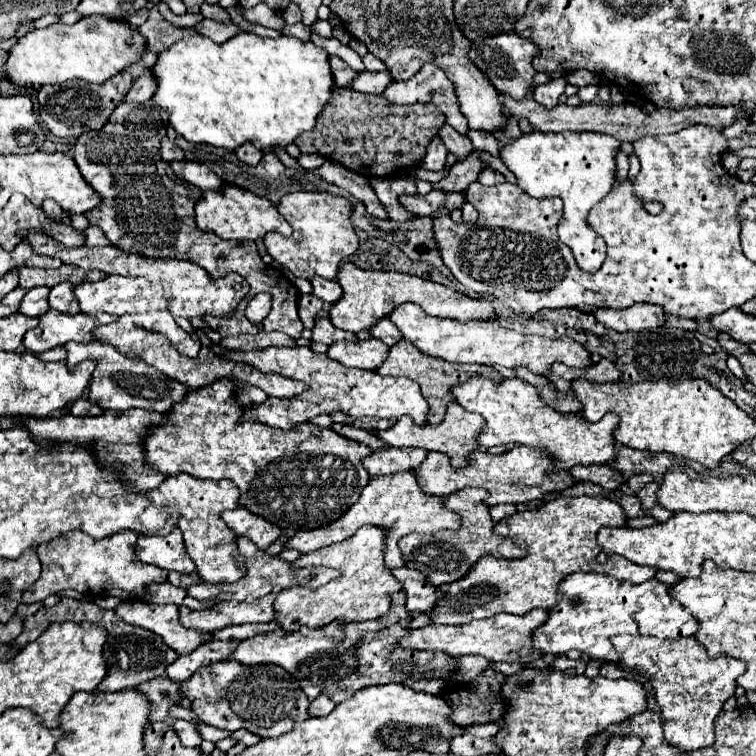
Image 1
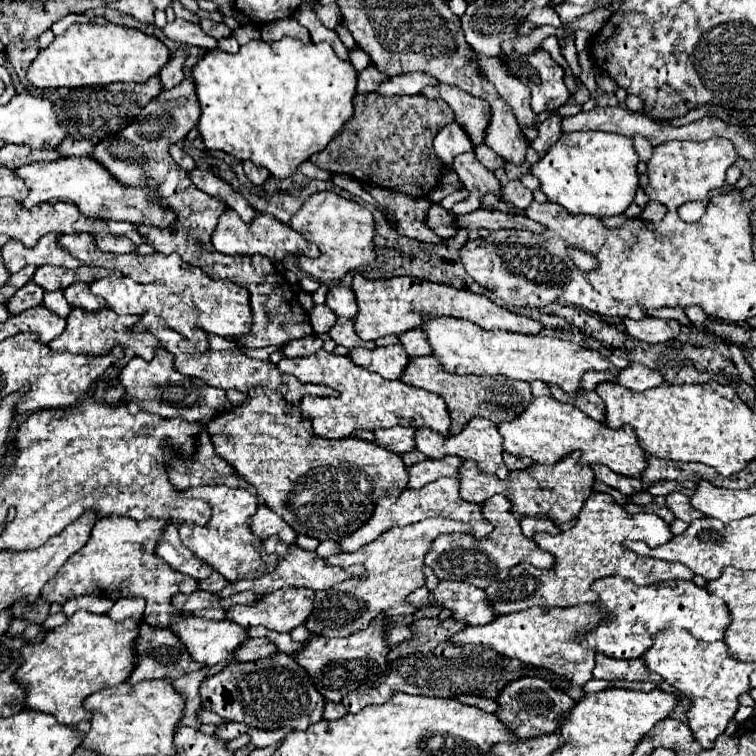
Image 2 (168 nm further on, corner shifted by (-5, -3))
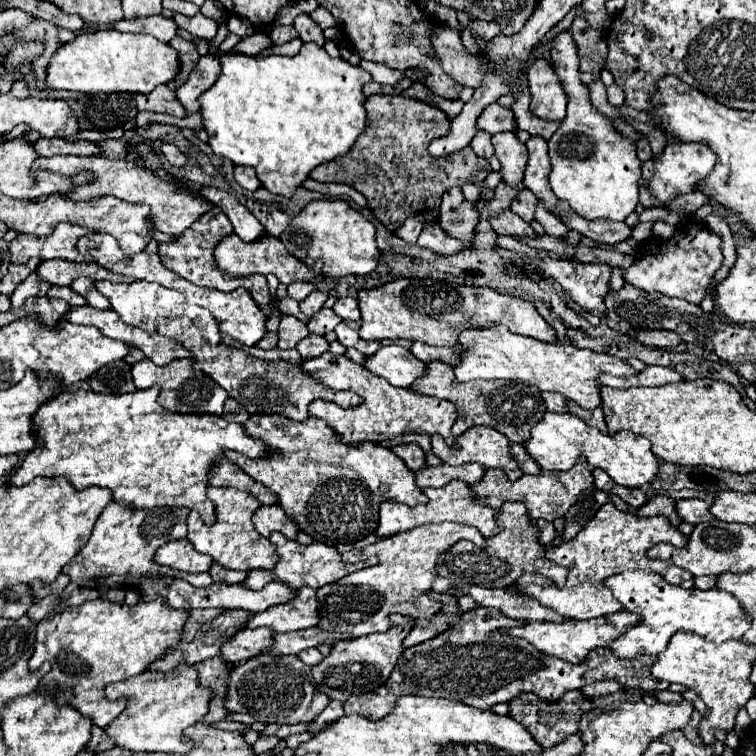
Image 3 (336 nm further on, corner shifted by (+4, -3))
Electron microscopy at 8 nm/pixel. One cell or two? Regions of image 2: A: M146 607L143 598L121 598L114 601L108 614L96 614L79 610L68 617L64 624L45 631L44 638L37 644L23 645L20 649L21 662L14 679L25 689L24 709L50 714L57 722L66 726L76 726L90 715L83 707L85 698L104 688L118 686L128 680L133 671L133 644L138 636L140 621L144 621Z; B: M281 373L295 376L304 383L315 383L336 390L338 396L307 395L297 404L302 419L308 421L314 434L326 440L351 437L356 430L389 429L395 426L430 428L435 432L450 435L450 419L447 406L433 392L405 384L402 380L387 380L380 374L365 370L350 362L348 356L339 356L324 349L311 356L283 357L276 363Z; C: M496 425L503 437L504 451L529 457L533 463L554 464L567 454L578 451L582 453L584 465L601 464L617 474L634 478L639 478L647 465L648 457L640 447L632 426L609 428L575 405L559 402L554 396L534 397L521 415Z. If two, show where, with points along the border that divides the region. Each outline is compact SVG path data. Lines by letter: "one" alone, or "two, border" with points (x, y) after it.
A: two, border (106, 615), (115, 621), (127, 618), (139, 621)
B: one
C: one

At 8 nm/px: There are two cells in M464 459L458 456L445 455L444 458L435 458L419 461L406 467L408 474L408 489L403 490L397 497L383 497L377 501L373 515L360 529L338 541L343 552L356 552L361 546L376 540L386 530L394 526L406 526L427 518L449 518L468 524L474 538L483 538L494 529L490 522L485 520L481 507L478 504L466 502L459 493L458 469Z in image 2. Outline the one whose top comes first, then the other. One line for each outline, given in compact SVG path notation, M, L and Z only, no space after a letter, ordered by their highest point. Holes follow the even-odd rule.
M445 455L444 458L435 458L419 461L406 467L408 474L408 488L420 489L428 482L437 481L442 477L458 477L458 469L464 459L458 456Z
M442 477L438 478L437 481L428 482L420 489L408 488L403 490L401 495L397 497L387 496L381 498L377 501L369 521L365 522L364 526L360 526L360 529L349 534L348 537L342 538L338 541L338 544L343 552L356 552L356 550L360 550L361 546L376 540L376 538L380 537L380 534L385 533L386 530L393 529L394 526L406 526L427 518L437 517L449 518L468 524L474 538L483 538L494 529L491 523L485 520L480 505L466 502L461 498L458 477Z

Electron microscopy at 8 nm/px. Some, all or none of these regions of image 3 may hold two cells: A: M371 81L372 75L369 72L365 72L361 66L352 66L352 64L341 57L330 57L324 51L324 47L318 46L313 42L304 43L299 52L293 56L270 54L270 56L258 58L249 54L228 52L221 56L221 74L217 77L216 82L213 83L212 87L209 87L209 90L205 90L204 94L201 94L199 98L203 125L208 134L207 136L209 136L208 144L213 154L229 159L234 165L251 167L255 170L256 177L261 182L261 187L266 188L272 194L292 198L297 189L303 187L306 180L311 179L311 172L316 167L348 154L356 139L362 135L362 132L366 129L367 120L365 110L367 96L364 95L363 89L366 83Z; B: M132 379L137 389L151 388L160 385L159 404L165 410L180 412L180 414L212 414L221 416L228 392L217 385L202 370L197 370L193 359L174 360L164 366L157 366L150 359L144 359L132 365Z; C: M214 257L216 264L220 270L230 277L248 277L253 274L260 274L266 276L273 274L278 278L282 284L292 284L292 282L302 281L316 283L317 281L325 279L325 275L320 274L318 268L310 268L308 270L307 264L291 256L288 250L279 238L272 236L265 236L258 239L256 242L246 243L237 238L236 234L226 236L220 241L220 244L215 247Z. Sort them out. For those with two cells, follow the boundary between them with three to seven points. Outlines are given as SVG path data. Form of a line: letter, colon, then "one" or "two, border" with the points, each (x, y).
A: one
B: one
C: one

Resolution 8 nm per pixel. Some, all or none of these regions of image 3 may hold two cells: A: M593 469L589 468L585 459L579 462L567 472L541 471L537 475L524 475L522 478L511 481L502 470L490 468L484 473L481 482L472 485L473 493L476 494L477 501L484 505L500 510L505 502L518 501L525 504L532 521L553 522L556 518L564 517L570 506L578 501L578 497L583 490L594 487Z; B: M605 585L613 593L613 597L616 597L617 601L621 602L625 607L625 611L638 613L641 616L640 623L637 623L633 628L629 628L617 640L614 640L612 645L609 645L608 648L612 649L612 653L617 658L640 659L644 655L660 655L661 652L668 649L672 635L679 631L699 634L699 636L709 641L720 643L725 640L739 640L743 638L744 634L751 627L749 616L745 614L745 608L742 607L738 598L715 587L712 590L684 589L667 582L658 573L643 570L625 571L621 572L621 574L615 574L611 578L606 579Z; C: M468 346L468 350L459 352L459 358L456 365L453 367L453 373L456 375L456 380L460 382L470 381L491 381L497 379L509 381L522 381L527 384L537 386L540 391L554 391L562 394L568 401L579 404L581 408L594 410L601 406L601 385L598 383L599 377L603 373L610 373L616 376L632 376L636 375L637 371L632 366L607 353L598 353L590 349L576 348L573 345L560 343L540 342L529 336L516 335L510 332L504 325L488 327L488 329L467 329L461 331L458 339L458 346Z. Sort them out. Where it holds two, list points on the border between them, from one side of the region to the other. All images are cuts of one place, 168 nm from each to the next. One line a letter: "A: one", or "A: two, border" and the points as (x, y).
A: one
B: one
C: one

